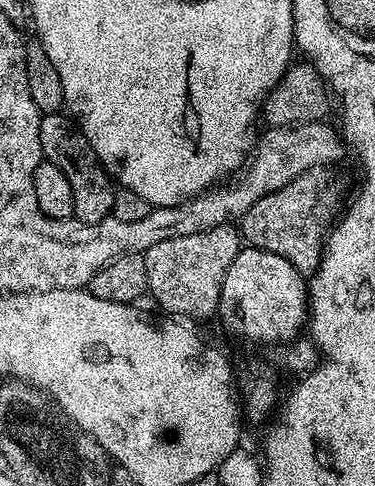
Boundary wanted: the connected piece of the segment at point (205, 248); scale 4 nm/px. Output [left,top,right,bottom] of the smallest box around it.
[144,225,240,319]

